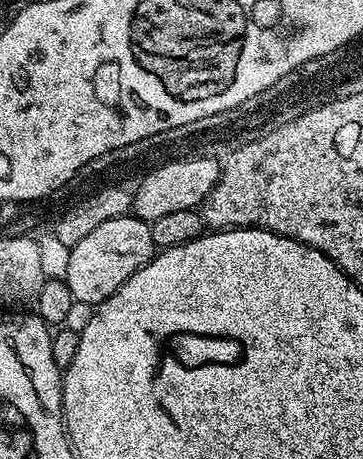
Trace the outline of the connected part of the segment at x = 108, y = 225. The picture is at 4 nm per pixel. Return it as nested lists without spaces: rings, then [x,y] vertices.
[[[134,216],[106,220],[70,249],[65,277],[69,292],[73,292],[75,301],[92,304],[98,304],[113,296],[113,292],[117,292],[117,288],[121,288],[121,284],[125,284],[125,280],[133,276],[133,272],[149,264],[149,260],[157,253],[150,225]]]

